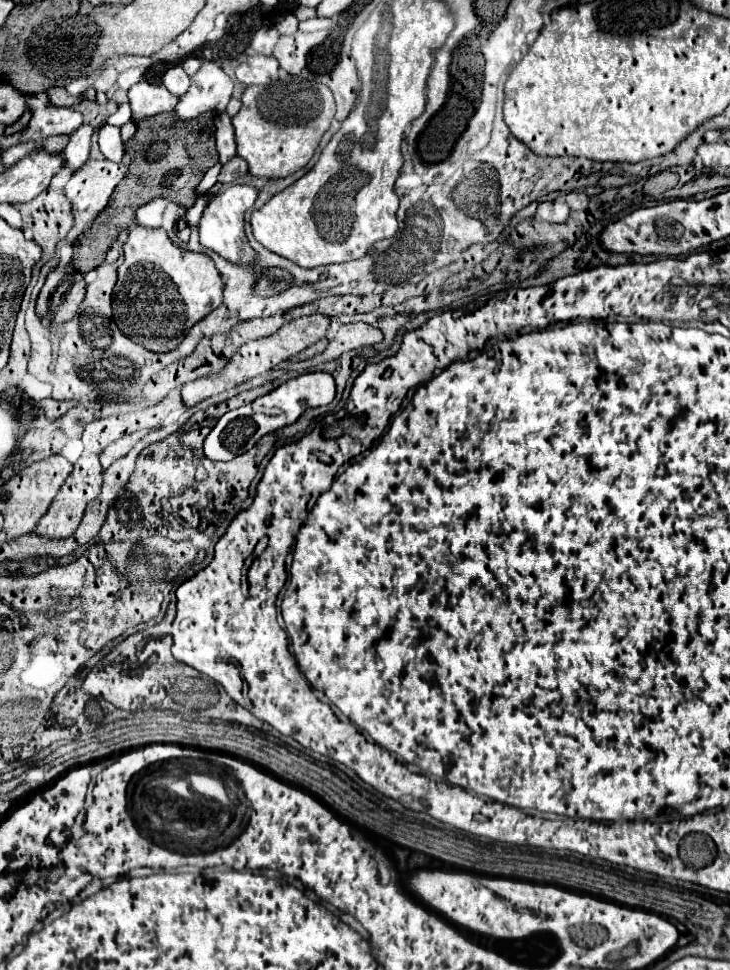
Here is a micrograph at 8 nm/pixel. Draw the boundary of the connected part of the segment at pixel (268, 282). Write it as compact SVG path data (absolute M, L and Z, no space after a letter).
M267 267L255 277L253 293L257 297L273 297L287 291L289 287L293 287L293 277L289 275L289 271L281 267Z

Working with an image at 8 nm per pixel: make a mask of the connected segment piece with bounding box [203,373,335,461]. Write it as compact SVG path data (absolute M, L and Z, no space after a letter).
M307 373L301 377L289 379L287 383L279 385L271 393L255 399L253 403L225 413L217 421L213 431L207 435L205 445L203 445L203 453L211 461L231 461L237 455L249 451L263 435L273 433L281 427L293 425L303 415L305 409L329 405L333 401L333 397L335 397L335 381L329 373Z

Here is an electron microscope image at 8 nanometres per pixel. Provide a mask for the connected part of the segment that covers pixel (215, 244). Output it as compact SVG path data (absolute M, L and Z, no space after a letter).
M231 185L225 191L217 193L215 199L203 211L203 217L199 221L199 243L235 265L253 265L257 261L257 253L245 237L243 215L255 203L255 199L257 189L251 185Z

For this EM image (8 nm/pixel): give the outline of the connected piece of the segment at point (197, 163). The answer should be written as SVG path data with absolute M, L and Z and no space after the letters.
M203 113L189 121L171 123L167 115L157 115L157 119L145 119L137 123L137 133L125 141L125 153L131 157L129 171L125 179L113 191L109 207L97 215L91 229L77 237L73 243L73 261L71 265L79 273L87 273L103 263L105 253L119 237L119 229L129 229L135 221L135 211L149 203L151 199L165 197L173 199L175 203L189 209L195 203L195 189L209 167L217 163L217 149L215 149L215 125L213 113Z

